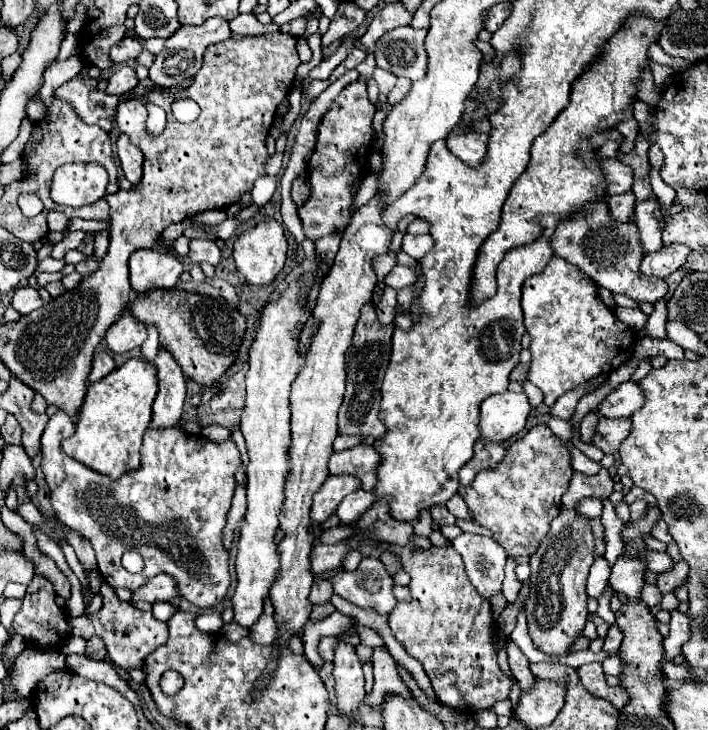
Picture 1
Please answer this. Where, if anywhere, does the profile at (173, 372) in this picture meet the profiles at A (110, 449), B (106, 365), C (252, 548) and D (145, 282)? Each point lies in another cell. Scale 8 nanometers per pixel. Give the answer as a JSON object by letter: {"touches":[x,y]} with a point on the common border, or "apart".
{"A":{"touches":[156,392]},"B":"apart","C":"apart","D":"apart"}

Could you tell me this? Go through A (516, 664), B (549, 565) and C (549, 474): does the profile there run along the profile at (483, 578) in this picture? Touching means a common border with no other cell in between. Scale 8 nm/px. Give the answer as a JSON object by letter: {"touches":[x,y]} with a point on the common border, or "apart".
{"A":"apart","B":"apart","C":{"touches":[500,545]}}

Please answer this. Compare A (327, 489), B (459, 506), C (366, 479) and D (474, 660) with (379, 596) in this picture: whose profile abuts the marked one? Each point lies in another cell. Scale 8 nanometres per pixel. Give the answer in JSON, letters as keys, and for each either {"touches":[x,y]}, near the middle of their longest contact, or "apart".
{"A":"apart","B":"apart","C":"apart","D":{"touches":[392,608]}}

